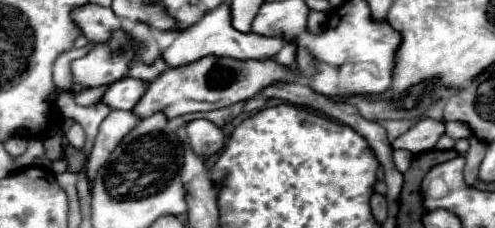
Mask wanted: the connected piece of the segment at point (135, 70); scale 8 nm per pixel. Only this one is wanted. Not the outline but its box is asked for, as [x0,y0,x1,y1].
[127,57,167,81]

